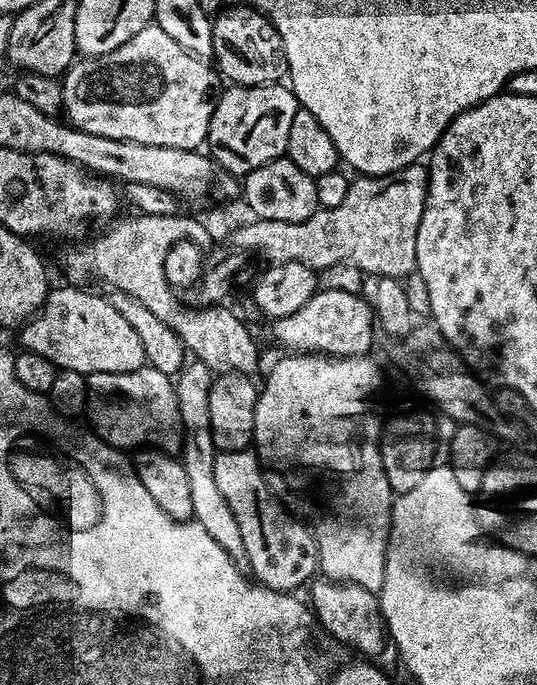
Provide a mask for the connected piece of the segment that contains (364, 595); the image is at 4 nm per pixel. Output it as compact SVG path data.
M327 578L313 579L311 588L310 607L316 624L320 623L338 643L345 644L348 648L356 647L364 655L361 657L377 665L397 663L396 645L389 637L388 625L380 609L377 593L366 590L366 586Z

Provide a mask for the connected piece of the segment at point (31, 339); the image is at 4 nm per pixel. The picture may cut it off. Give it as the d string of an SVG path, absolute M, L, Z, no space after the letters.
M80 286L53 287L44 300L44 307L19 329L21 349L48 359L57 369L78 370L85 374L94 372L133 372L145 367L145 358L138 333L114 310L114 306L103 295L84 292Z

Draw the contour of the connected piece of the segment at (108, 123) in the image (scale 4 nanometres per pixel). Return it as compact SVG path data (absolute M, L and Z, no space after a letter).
M153 22L138 30L130 42L122 42L118 50L110 50L110 54L77 59L62 76L62 112L64 116L68 115L66 120L71 127L80 128L86 134L146 146L174 146L178 150L191 152L199 149L208 139L210 118L218 99L216 80L217 69L207 59L178 46L166 30Z

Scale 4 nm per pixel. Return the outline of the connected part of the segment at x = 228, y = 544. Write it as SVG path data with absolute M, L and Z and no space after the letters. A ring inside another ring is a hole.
M192 358L174 377L176 397L178 398L178 414L184 427L184 439L178 449L178 459L184 464L187 480L190 481L190 502L194 506L192 519L198 521L202 530L232 556L234 566L242 573L249 571L246 558L246 542L242 542L242 529L234 519L234 513L226 503L226 497L218 490L214 479L214 434L210 434L210 386L214 379L212 369L207 368L201 360Z

